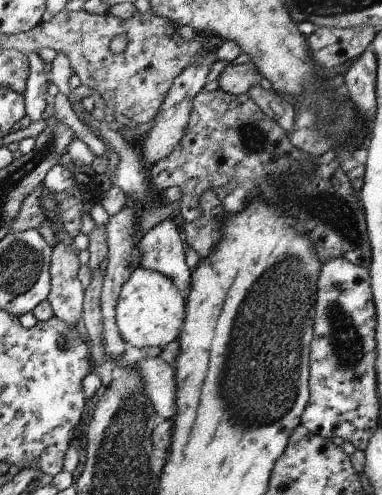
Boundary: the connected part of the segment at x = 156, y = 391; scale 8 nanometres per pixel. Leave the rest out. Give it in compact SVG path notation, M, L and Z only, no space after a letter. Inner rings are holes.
M158 357L142 359L133 366L143 378L144 394L157 408L162 419L170 419L176 412L175 368Z

